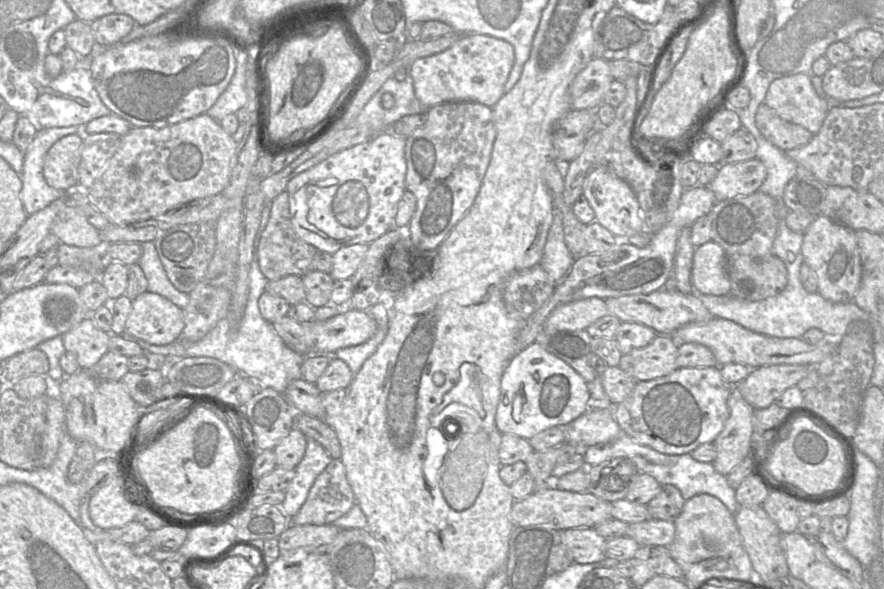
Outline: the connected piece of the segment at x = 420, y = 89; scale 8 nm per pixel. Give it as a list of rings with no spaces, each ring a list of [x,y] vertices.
[[[463,34],[445,51],[414,61],[410,76],[415,96],[427,107],[445,102],[478,102],[493,107],[504,94],[514,61],[509,42],[484,34]]]

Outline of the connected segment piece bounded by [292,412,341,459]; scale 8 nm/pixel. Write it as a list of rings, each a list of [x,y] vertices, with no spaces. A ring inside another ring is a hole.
[[[295,412],[292,429],[301,431],[307,438],[321,444],[332,459],[340,459],[341,446],[334,429],[325,421],[304,413]]]

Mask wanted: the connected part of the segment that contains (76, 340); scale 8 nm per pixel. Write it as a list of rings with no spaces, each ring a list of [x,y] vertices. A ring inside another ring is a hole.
[[[87,317],[62,336],[65,350],[76,356],[81,369],[89,369],[108,352],[110,335],[116,334],[98,329]]]

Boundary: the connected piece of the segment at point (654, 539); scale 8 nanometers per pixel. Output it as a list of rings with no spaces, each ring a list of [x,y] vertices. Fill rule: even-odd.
[[[650,519],[644,522],[629,524],[627,536],[634,539],[640,546],[668,547],[675,538],[675,525],[672,520]]]

